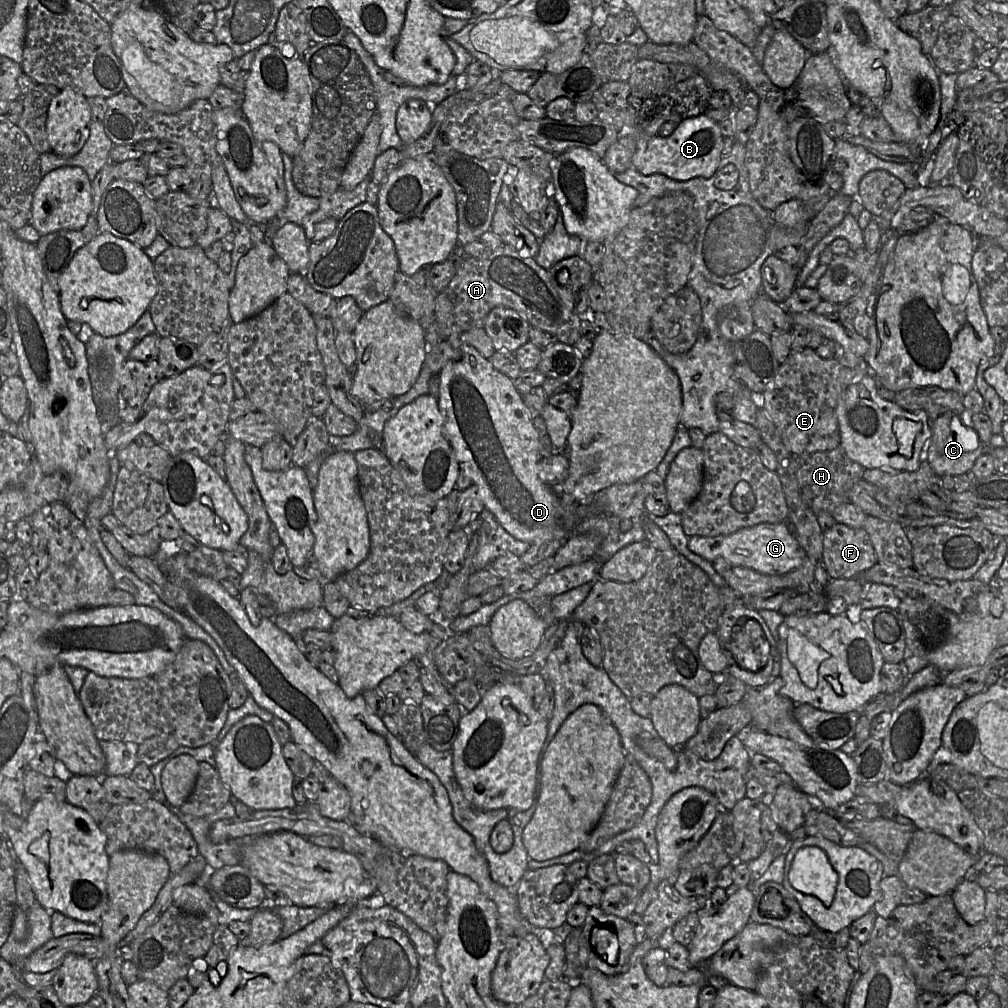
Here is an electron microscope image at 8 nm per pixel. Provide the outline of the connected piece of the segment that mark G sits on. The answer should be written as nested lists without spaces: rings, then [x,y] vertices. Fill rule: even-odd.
[[[787,522],[760,523],[742,528],[729,535],[716,537],[691,536],[688,539],[689,549],[713,562],[718,557],[725,558],[732,566],[742,566],[763,574],[786,574],[799,568],[807,557],[806,552],[789,530]]]

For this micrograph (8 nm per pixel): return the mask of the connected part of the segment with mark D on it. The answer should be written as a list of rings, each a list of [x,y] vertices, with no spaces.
[[[462,344],[462,357],[448,362],[438,373],[440,379],[437,397],[440,411],[445,417],[443,435],[450,444],[459,467],[477,486],[478,494],[486,509],[490,510],[502,527],[514,538],[528,544],[541,544],[554,538],[572,534],[575,524],[587,516],[609,513],[619,519],[641,518],[646,514],[645,499],[651,492],[651,485],[641,480],[614,484],[594,493],[577,506],[563,506],[559,496],[539,476],[540,453],[539,434],[533,425],[528,408],[518,393],[514,381],[494,368],[476,348]]]

